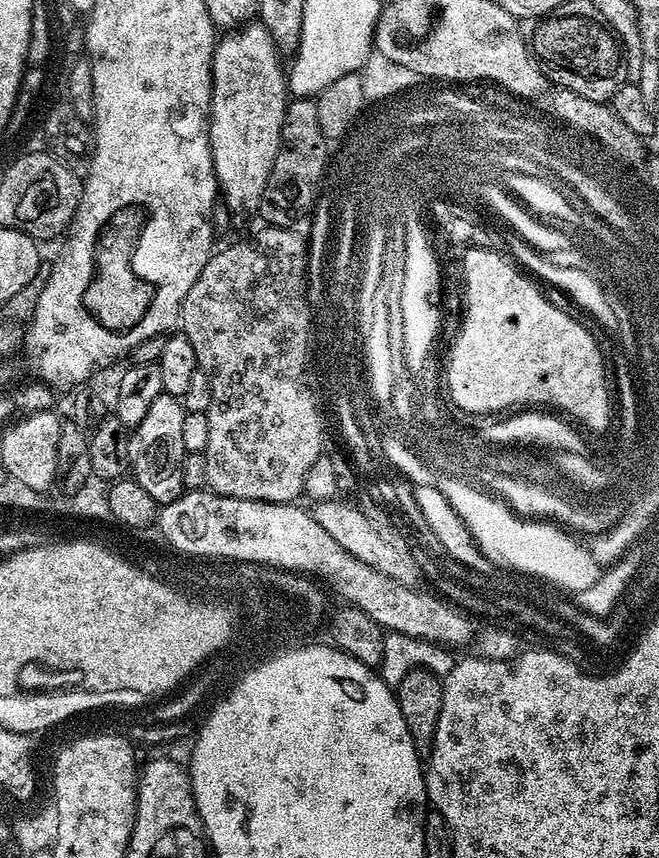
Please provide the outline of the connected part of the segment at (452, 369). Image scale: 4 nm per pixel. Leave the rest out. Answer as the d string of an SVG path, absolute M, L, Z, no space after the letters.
M474 247L468 256L468 281L462 284L468 305L464 308L464 325L452 344L446 369L446 376L452 379L452 392L455 393L456 400L476 411L518 404L522 400L539 401L545 408L558 404L568 408L568 415L574 412L594 428L601 427L607 419L607 405L600 360L593 347L597 337L586 325L579 324L570 313L551 304L511 259L503 260L498 253L491 252L486 247Z

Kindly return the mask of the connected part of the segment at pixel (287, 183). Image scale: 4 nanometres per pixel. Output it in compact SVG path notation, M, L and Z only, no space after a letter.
M292 98L288 101L288 109L284 115L284 125L280 135L280 149L278 158L274 158L274 166L270 170L270 178L264 187L264 193L260 199L258 216L264 219L265 225L273 228L292 228L296 223L307 217L313 211L320 195L321 183L325 171L330 164L330 153L327 150L326 138L318 126L318 106L312 98Z

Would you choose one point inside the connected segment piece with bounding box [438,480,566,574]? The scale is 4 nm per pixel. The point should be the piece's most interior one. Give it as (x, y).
(503, 537)

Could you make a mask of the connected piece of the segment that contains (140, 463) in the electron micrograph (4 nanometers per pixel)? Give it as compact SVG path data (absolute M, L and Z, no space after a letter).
M165 394L154 398L154 403L150 406L149 412L146 413L146 418L142 418L142 422L138 422L138 426L131 429L128 437L128 467L131 479L136 480L138 486L142 486L142 490L146 490L146 494L150 494L150 498L154 500L157 506L174 502L186 491L182 482L182 462L185 454L182 446L184 414L184 405L177 397Z

